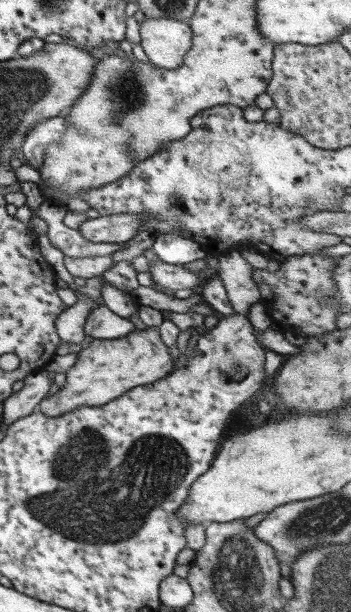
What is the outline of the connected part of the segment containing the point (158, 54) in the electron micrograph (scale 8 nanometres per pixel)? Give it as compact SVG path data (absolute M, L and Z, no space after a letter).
M146 18L140 25L140 44L150 62L158 69L180 68L192 47L192 28L188 20Z

